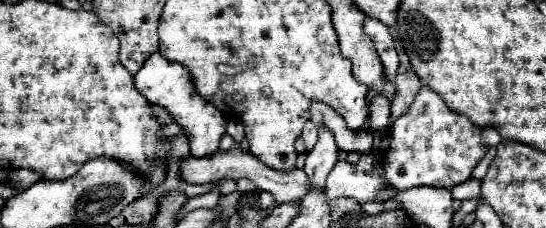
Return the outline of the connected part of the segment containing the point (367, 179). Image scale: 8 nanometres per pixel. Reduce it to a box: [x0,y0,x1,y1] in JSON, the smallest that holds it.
[328,154,384,202]

